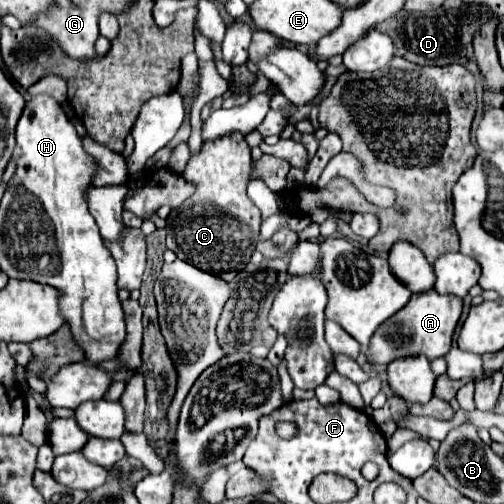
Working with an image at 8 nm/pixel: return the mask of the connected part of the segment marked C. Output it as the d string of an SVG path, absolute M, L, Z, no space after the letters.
M243 137L203 143L201 153L189 159L183 173L189 183L195 183L195 193L167 217L167 249L197 269L231 281L249 263L259 241L261 213L247 195L251 173L251 149Z

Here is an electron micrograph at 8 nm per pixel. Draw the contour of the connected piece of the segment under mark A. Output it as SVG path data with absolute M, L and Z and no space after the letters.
M435 289L425 293L415 293L413 301L401 309L401 313L395 313L377 329L377 335L373 335L373 345L369 345L367 359L371 363L391 363L399 357L407 355L425 355L429 361L443 357L451 349L451 339L457 327L457 321L461 317L463 301L459 297L451 295L439 295Z

